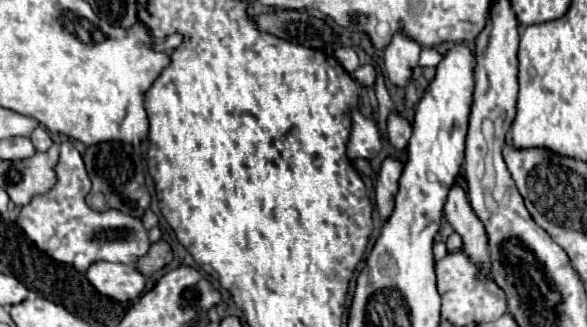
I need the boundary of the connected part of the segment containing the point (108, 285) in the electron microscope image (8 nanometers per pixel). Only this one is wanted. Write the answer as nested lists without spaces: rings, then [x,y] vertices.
[[[95,262],[87,270],[87,280],[105,296],[127,302],[141,296],[145,290],[147,278],[137,270],[137,266],[129,264],[111,264],[111,262]]]

